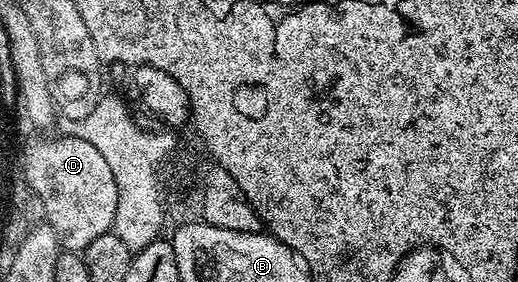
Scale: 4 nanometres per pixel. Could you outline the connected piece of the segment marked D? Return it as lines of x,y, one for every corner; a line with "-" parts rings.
64,133
54,143
32,142
28,149
28,177
40,191
39,207
45,210
44,222
56,233
57,242
64,250
84,252
95,237
112,232
119,189
107,157
95,145

